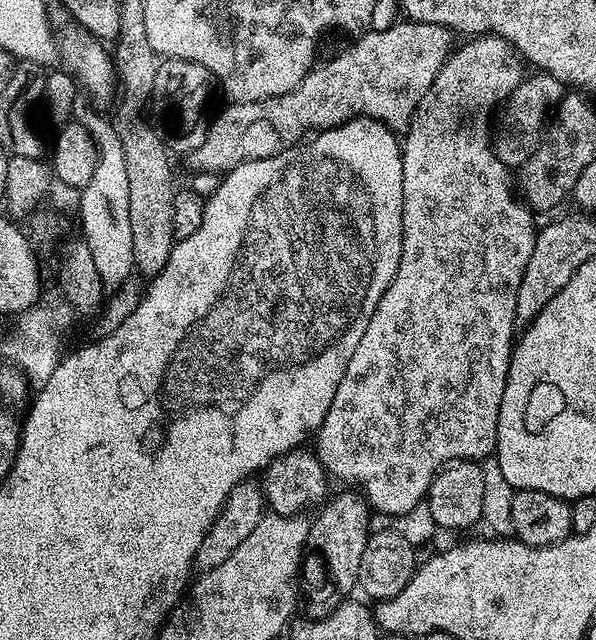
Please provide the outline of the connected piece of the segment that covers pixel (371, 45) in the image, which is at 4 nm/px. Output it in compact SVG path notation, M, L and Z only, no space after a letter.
M396 21L387 29L368 30L356 39L359 40L352 47L345 48L328 63L320 62L312 67L297 86L289 89L289 93L244 103L228 102L227 108L216 119L214 116L210 120L205 141L197 145L197 149L187 152L185 162L192 167L191 171L226 173L242 163L261 161L265 157L288 151L290 147L304 142L312 133L328 131L330 127L340 127L341 124L360 117L376 119L390 131L406 133L421 97L425 97L429 85L433 85L443 62L453 50L453 32L447 27L432 23Z

